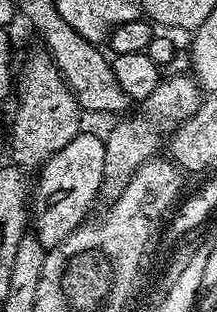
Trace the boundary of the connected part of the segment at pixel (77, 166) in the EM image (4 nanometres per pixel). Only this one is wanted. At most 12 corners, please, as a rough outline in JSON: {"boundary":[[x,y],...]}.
{"boundary":[[80,132],[40,166],[32,213],[46,247],[102,193],[104,139]]}

